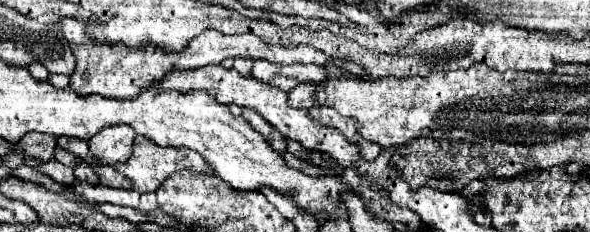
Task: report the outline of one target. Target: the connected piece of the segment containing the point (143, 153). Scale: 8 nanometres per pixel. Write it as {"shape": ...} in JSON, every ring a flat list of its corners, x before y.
{"shape":[[136,136,133,150,130,162,120,164,118,172,124,172,128,178,132,178,136,192,154,192,168,176,172,176,174,172,182,172,182,170,214,176,214,172,210,172,210,166,206,164,206,160,202,160,202,156,198,156,196,152,186,150,186,148,162,148,154,142,150,142,146,136]]}

